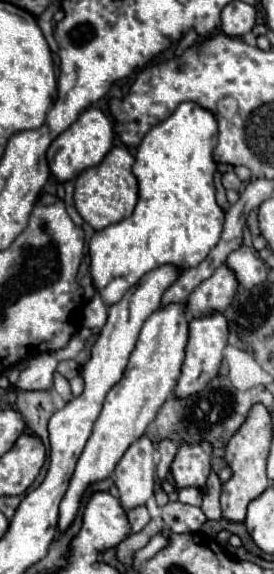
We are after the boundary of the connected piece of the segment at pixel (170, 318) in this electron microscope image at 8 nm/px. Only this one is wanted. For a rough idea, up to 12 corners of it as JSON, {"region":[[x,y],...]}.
{"region":[[184,305],[154,311],[106,395],[60,503],[64,533],[84,491],[114,473],[172,395]]}

